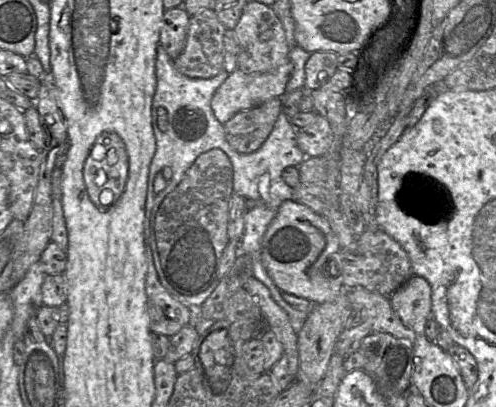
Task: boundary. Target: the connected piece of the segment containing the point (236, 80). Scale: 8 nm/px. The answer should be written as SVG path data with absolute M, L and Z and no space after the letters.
M291 61L286 62L270 72L262 74L247 74L237 68L217 88L211 99L211 109L216 119L221 124L225 124L238 112L249 110L270 99L281 97L285 93L285 88L292 71L293 64Z

